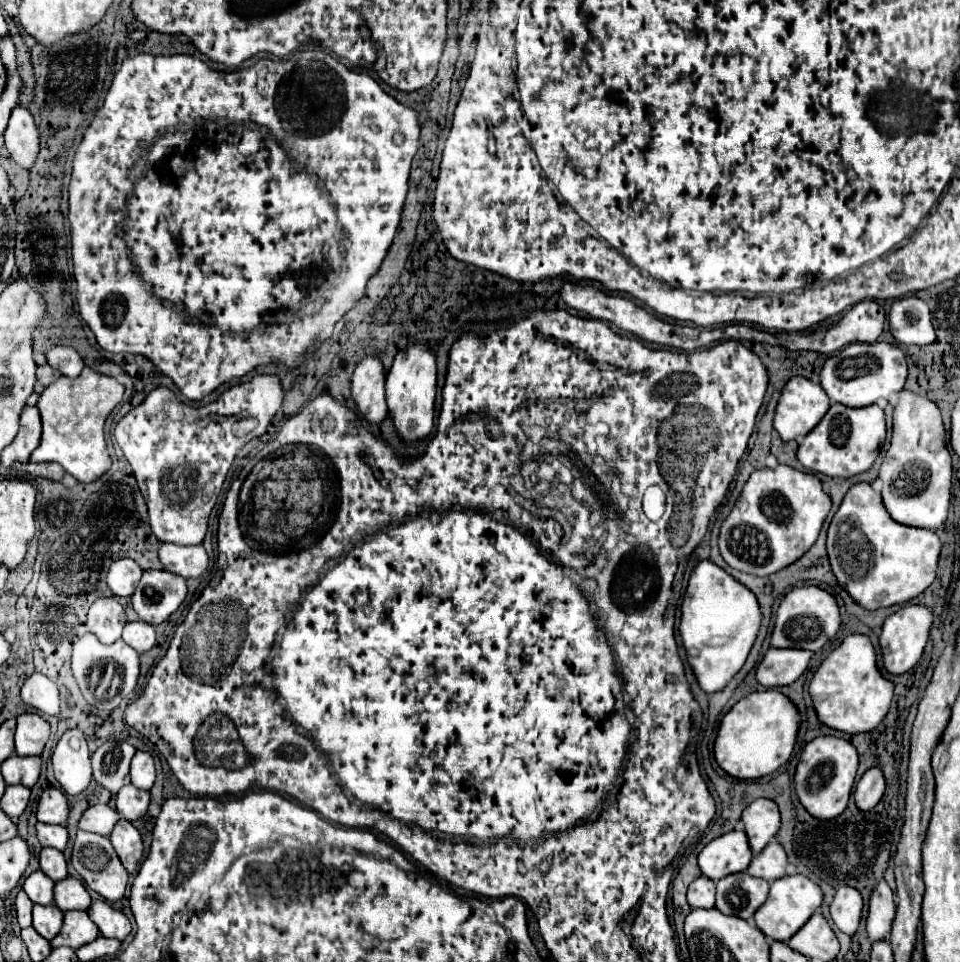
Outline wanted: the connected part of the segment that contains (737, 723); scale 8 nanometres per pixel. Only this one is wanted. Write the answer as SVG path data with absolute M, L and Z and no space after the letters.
M756 691L740 699L724 717L714 743L714 757L718 765L736 779L758 779L774 773L792 755L798 729L798 707L780 691Z

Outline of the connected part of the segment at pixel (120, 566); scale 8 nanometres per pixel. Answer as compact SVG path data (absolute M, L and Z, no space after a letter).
M118 559L110 565L108 571L108 587L116 597L130 597L134 593L134 587L138 585L142 577L142 569L132 559Z

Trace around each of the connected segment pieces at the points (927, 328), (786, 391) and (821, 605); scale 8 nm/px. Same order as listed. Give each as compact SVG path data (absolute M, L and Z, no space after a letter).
M918 297L898 299L890 313L888 323L896 341L906 345L928 345L936 339L928 305Z
M792 377L782 389L774 415L774 429L786 441L800 439L818 425L828 407L830 397L822 391L820 383L806 377Z
M816 585L796 587L782 599L778 613L776 613L776 625L770 643L774 647L796 647L796 649L808 649L818 651L822 649L840 629L840 607L836 603L836 597Z

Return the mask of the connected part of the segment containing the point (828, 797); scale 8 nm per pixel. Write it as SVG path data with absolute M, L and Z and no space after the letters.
M834 735L816 737L804 747L800 755L800 763L794 775L796 795L810 815L818 819L834 819L848 807L856 771L858 771L858 753L848 739Z

